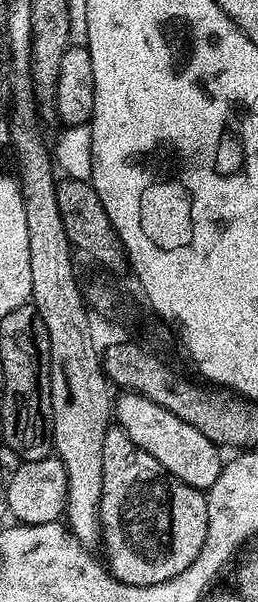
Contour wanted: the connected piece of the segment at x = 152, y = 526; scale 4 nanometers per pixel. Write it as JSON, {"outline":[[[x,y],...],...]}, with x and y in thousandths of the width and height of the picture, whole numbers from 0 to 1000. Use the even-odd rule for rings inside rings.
{"outline":[[[457,706],[422,708],[411,726],[395,733],[395,822],[388,826],[388,874],[395,877],[395,910],[419,920],[411,942],[438,957],[473,967],[512,962],[512,902],[543,902],[543,942],[574,949],[574,955],[543,955],[543,962],[620,962],[643,965],[636,955],[674,958],[667,949],[705,952],[752,934],[744,922],[771,922],[802,882],[802,821],[771,809],[740,809],[674,792],[624,769],[597,766],[581,752],[566,752]]]}

